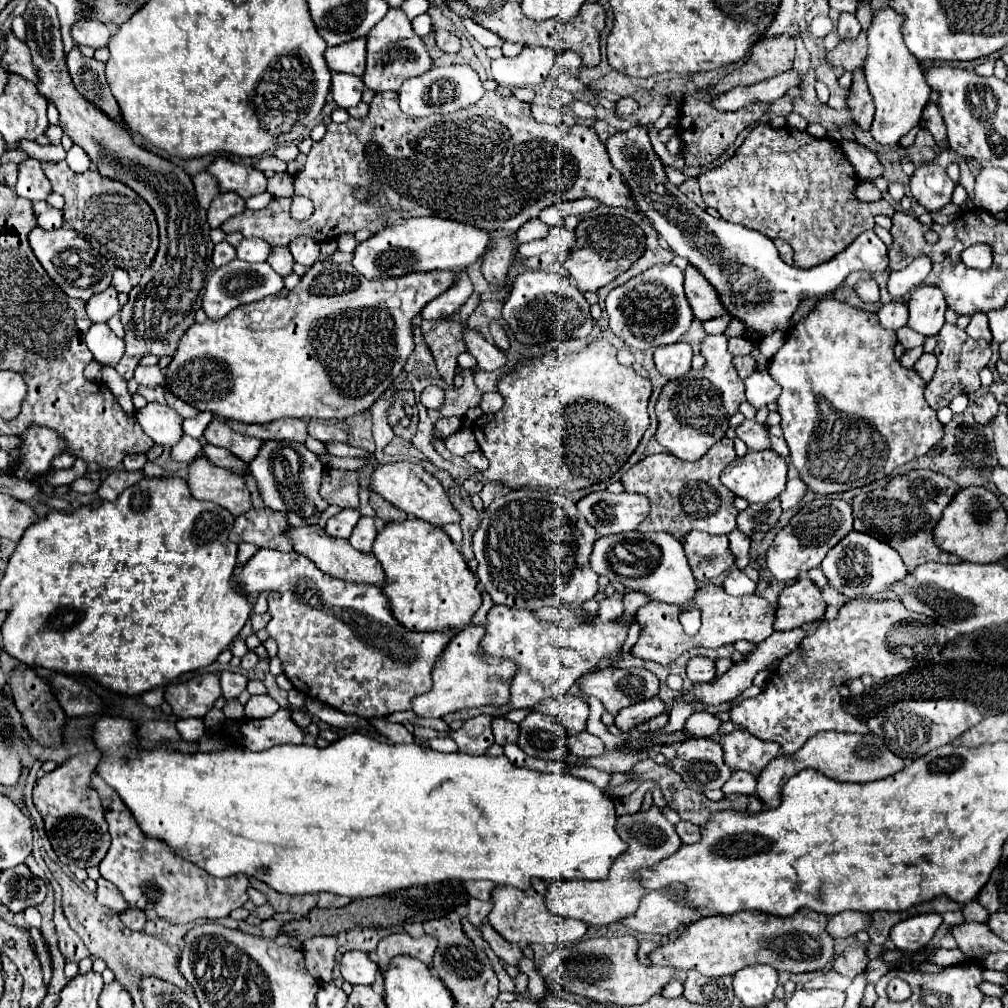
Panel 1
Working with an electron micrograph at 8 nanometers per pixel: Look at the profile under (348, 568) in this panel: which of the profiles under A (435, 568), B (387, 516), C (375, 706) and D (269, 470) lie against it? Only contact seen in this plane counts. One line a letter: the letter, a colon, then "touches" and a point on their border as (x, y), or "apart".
A: touches (381, 566)
B: apart
C: touches (329, 573)
D: touches (302, 525)

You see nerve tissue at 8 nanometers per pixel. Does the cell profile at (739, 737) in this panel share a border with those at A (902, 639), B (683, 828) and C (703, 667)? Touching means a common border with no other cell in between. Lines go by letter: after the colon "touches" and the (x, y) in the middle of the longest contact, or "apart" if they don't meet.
A: touches (762, 739)
B: apart
C: apart

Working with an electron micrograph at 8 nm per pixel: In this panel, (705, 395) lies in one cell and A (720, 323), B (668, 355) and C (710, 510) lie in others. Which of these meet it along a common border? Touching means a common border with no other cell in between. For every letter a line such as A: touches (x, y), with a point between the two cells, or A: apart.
A: touches (715, 334)
B: touches (679, 377)
C: touches (696, 459)

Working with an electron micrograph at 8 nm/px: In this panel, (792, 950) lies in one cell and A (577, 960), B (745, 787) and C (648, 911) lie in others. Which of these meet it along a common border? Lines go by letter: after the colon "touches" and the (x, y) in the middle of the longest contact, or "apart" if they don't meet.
A: touches (665, 965)
B: apart
C: touches (695, 920)

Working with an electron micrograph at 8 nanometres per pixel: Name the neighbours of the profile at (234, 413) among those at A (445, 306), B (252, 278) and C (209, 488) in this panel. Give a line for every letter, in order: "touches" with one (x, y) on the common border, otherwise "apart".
A: touches (440, 293)
B: touches (245, 304)
C: apart

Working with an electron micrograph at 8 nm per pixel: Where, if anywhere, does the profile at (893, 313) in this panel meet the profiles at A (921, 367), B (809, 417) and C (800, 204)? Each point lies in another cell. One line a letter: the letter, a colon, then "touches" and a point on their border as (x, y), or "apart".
A: apart
B: touches (881, 324)
C: apart

